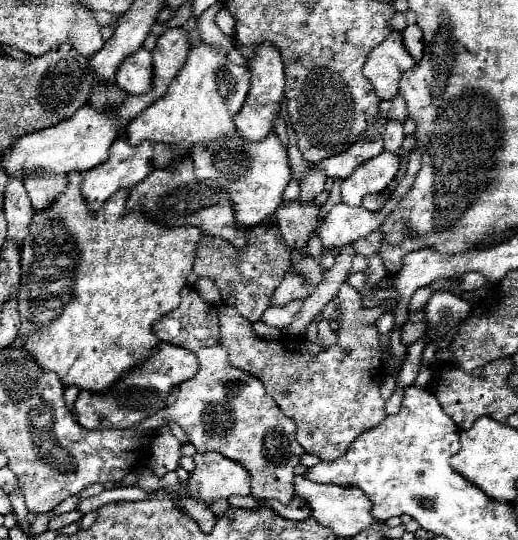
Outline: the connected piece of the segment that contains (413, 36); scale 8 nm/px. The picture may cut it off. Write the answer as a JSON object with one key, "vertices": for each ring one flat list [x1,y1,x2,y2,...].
{"vertices":[[409,25,401,31,403,35,403,45,409,51,409,55,419,61,423,57,423,35,421,35,421,27,419,25]]}

